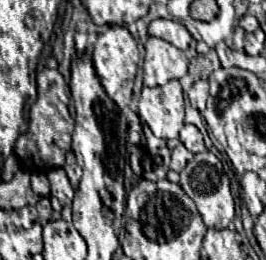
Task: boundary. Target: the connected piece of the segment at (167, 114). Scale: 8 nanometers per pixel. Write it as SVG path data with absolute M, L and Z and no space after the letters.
M178 80L164 86L142 88L138 116L158 138L178 138L184 126L184 96Z

